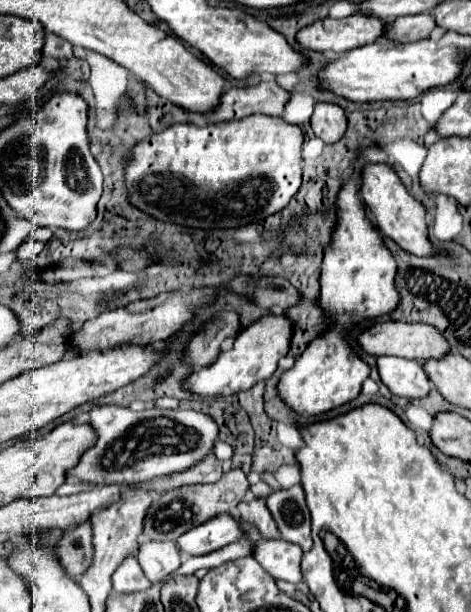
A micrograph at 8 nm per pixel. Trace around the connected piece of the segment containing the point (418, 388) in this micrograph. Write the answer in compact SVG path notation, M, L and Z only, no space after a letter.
M381 355L377 357L377 371L383 385L387 385L393 395L417 399L429 393L429 377L423 373L419 361Z

